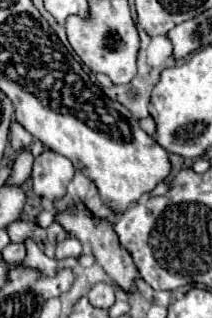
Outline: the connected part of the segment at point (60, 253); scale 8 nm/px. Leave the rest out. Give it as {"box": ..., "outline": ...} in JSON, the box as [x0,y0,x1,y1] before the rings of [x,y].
{"box":[55,237,83,259],"outline":[[[67,237],[65,241],[61,241],[61,243],[57,245],[57,251],[55,251],[57,259],[65,259],[65,257],[79,257],[81,253],[83,253],[83,247],[81,247],[81,243],[79,243],[75,237]]]}

